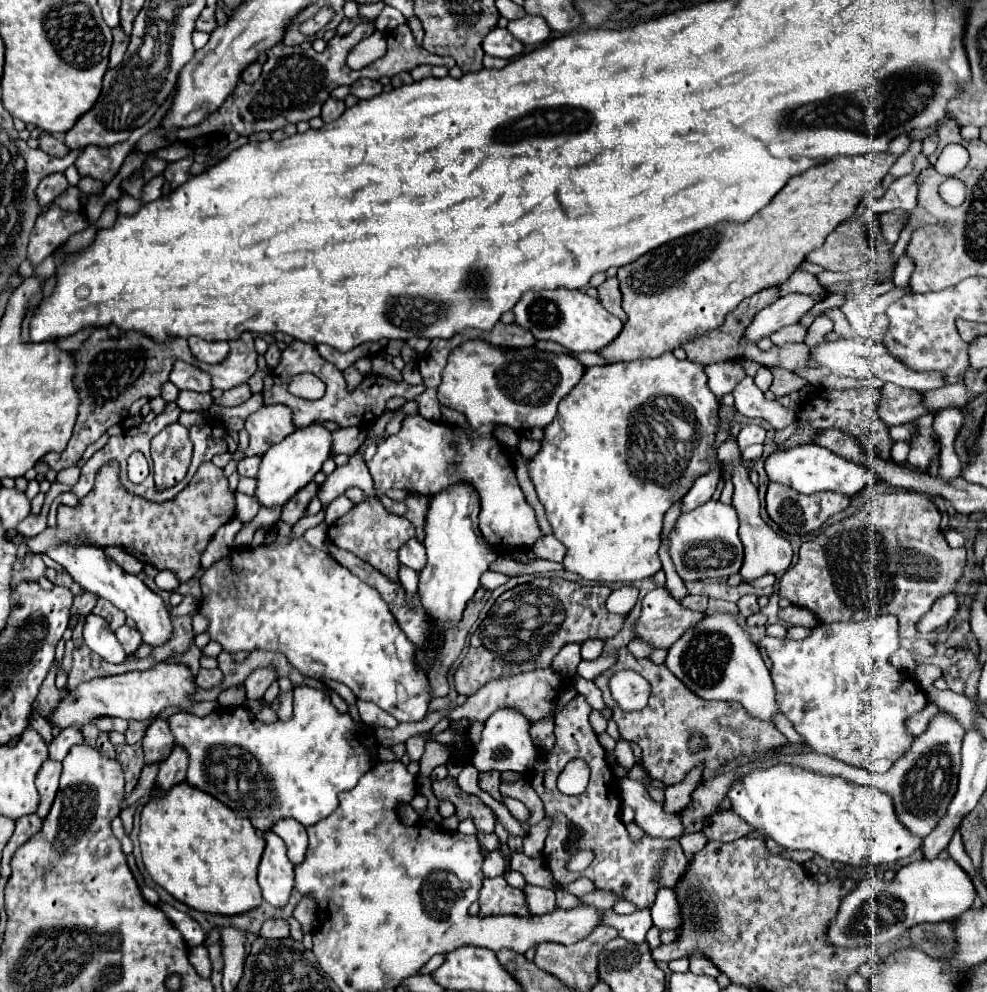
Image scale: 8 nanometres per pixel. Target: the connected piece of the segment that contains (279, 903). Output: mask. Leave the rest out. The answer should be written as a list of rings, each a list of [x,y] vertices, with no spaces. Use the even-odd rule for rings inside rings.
[[[266,832],[262,836],[266,840],[266,850],[258,870],[262,898],[274,908],[284,908],[294,888],[294,866],[286,856],[286,846],[280,836],[274,832]]]

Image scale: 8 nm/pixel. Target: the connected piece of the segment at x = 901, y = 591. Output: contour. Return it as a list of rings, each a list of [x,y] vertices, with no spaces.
[[[896,492],[896,494],[884,494],[882,496],[882,506],[878,506],[878,500],[872,500],[868,504],[868,510],[866,508],[860,508],[854,516],[838,522],[838,524],[832,524],[828,530],[824,530],[820,536],[816,536],[812,542],[804,542],[800,546],[800,560],[796,566],[790,566],[786,570],[786,574],[782,576],[780,580],[780,590],[778,590],[778,596],[780,598],[786,598],[790,600],[792,604],[796,606],[802,606],[802,608],[808,608],[810,612],[816,614],[816,618],[824,624],[830,624],[830,622],[846,622],[846,620],[852,620],[852,622],[862,622],[862,620],[870,620],[874,616],[882,616],[882,614],[894,614],[898,618],[898,624],[900,624],[900,638],[914,638],[916,634],[916,622],[932,608],[932,604],[942,598],[944,594],[952,592],[954,586],[958,584],[964,568],[966,568],[966,548],[950,548],[948,542],[944,540],[944,534],[940,530],[940,512],[938,508],[934,506],[934,502],[922,494],[922,492]]]

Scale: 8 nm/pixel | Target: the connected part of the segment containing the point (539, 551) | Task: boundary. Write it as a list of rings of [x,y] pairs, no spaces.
[[[542,536],[532,548],[528,548],[528,552],[536,554],[538,558],[544,558],[544,560],[562,562],[566,556],[566,546],[560,540],[556,540],[554,536]]]

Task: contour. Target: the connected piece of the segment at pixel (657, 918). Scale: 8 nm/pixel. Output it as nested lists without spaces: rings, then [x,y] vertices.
[[[662,888],[652,906],[652,922],[658,930],[678,930],[680,926],[680,904],[672,890]]]

